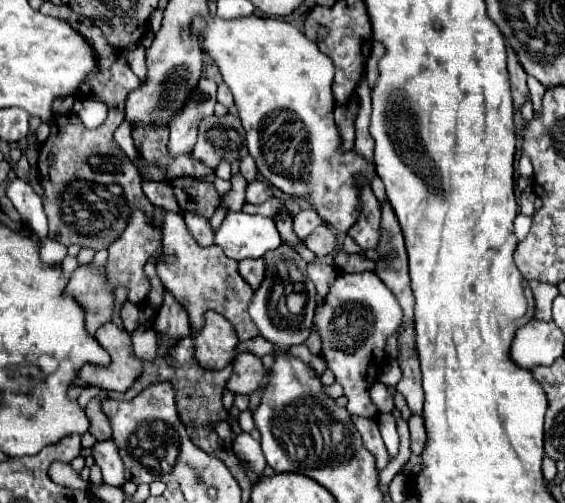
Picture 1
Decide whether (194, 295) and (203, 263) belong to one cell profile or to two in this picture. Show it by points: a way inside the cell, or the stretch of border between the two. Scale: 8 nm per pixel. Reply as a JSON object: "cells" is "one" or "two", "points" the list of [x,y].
{"cells":"one","points":[[199,275]]}

